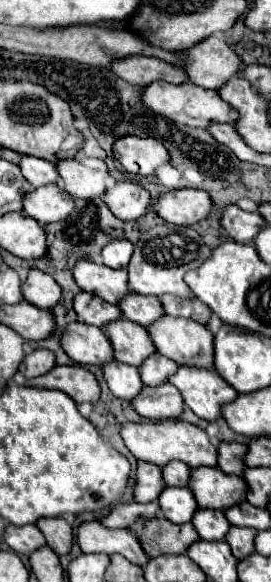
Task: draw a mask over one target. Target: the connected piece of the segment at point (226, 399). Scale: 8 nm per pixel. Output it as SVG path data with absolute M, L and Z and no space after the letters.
M180 366L178 372L170 378L186 402L186 406L200 418L216 422L222 418L222 408L236 400L238 392L226 384L218 372Z

